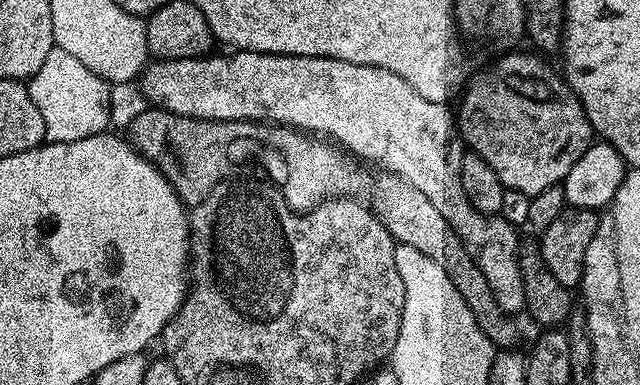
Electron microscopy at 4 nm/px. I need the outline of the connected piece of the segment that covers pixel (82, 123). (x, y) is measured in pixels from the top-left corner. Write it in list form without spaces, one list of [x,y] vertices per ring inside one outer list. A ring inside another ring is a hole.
[[[53,47],[50,55],[46,55],[42,67],[27,82],[30,99],[34,99],[34,107],[38,107],[38,112],[42,115],[44,124],[44,139],[48,143],[74,143],[78,139],[93,137],[105,132],[112,125],[110,119],[110,91],[112,85],[103,81],[86,63],[74,59],[74,55]]]

